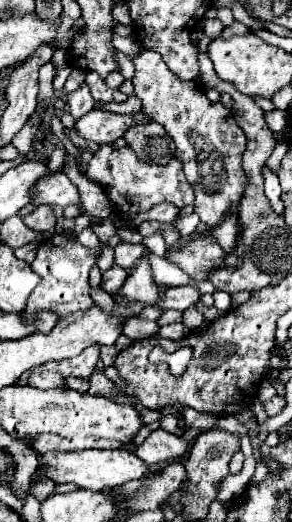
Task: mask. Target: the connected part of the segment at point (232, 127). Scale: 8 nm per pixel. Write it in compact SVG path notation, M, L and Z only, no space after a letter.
M142 48L140 56L134 58L134 66L136 66L136 74L134 74L132 82L134 82L136 96L142 100L142 112L150 112L150 116L154 116L154 120L160 122L166 128L166 132L174 138L176 158L180 158L184 162L184 174L196 194L194 212L200 216L200 222L204 222L206 226L218 224L222 220L226 208L230 204L234 204L234 200L240 200L244 186L248 182L248 176L241 165L244 150L246 150L246 134L242 132L242 128L238 128L238 124L228 108L224 108L220 102L210 102L206 98L206 92L200 90L198 86L194 86L192 82L178 80L166 68L166 64L158 56L158 52L150 52L150 50Z

